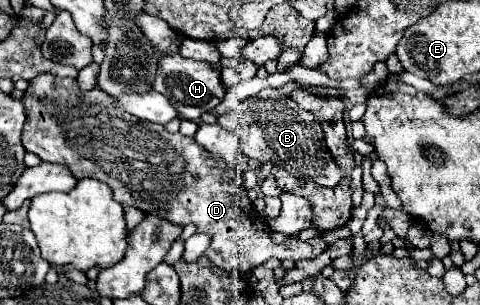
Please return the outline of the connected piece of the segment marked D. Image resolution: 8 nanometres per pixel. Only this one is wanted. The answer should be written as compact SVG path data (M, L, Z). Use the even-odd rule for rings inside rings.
M41 74L39 78L29 82L29 88L23 96L23 106L27 112L27 122L23 128L23 146L27 152L37 154L43 162L65 164L79 180L95 178L111 186L113 198L121 204L135 206L143 212L157 212L173 224L187 226L189 222L193 222L199 232L207 232L213 236L213 242L205 254L219 268L239 270L243 274L267 262L269 258L305 260L317 258L323 250L327 250L327 242L323 236L311 238L307 242L289 236L281 244L275 244L265 220L253 208L251 200L247 198L247 190L241 186L239 176L233 168L229 168L223 160L215 160L213 156L209 156L209 152L205 148L199 148L193 138L187 138L179 132L169 134L161 124L141 122L127 112L119 112L113 106L109 94L99 88L83 92L73 78L55 78L53 74Z

